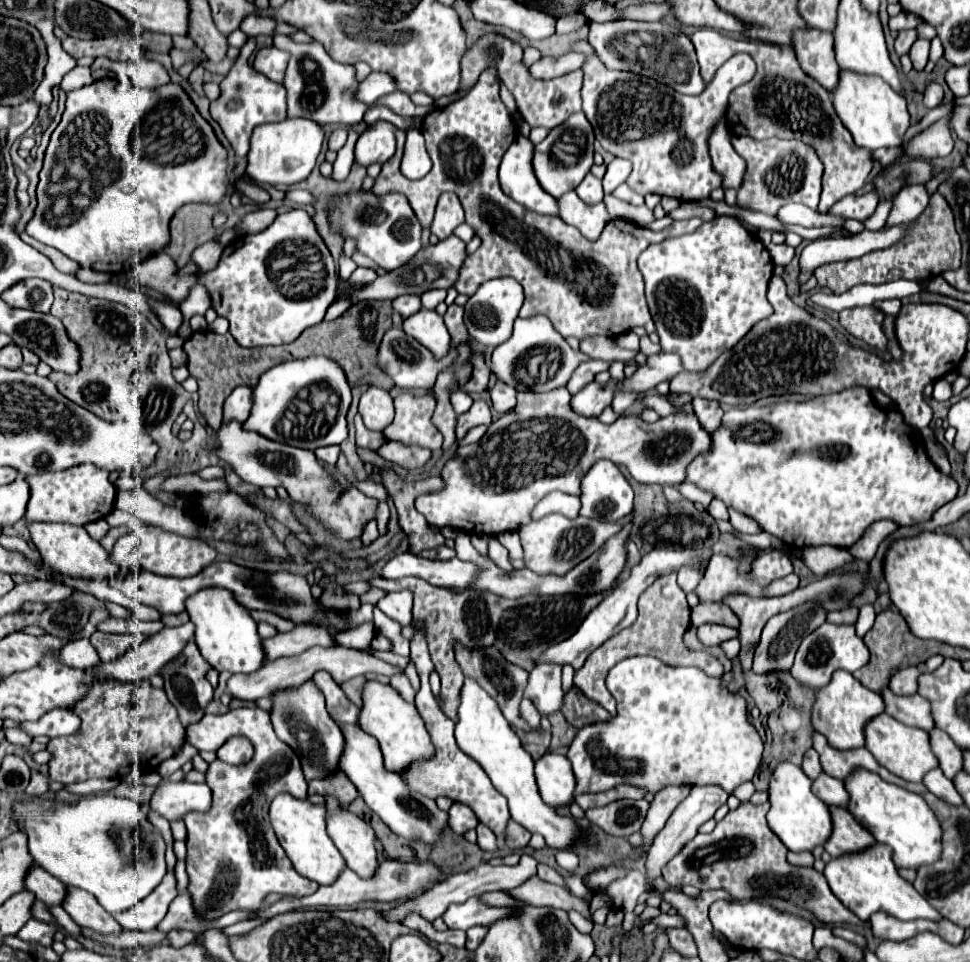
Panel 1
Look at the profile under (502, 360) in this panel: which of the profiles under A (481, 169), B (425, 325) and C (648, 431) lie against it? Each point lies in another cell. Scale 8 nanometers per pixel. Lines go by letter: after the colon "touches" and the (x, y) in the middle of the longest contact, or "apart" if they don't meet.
A: touches (548, 319)
B: apart
C: touches (539, 391)

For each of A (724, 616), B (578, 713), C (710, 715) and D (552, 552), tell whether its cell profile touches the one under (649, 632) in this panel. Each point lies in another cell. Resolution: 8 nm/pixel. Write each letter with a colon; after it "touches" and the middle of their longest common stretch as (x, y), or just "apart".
A: touches (690, 617)
B: touches (593, 700)
C: touches (661, 662)
D: apart

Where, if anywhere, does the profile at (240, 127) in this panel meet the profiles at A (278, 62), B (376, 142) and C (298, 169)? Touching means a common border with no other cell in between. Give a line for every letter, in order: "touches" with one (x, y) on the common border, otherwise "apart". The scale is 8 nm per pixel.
A: touches (266, 76)
B: apart
C: touches (254, 130)

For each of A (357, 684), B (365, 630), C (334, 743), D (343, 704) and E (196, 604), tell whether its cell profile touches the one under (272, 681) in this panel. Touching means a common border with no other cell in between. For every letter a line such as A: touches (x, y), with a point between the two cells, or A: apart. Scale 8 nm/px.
A: touches (352, 678)
B: touches (351, 647)
C: touches (291, 688)
D: touches (328, 673)
E: touches (252, 672)

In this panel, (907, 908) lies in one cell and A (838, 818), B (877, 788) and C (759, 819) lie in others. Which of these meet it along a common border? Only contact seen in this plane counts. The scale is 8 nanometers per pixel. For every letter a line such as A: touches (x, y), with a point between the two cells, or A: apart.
A: touches (855, 852)
B: touches (892, 852)
C: touches (840, 900)

